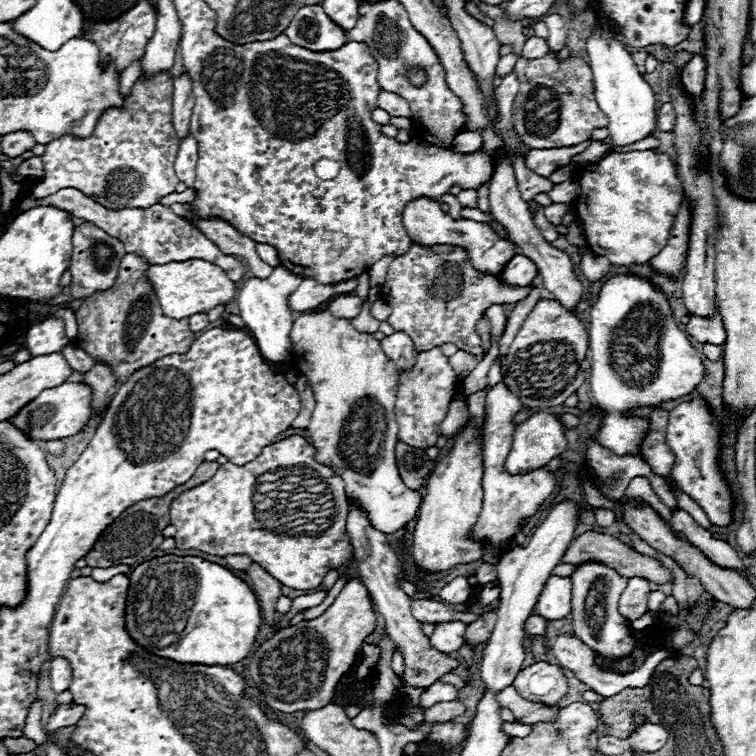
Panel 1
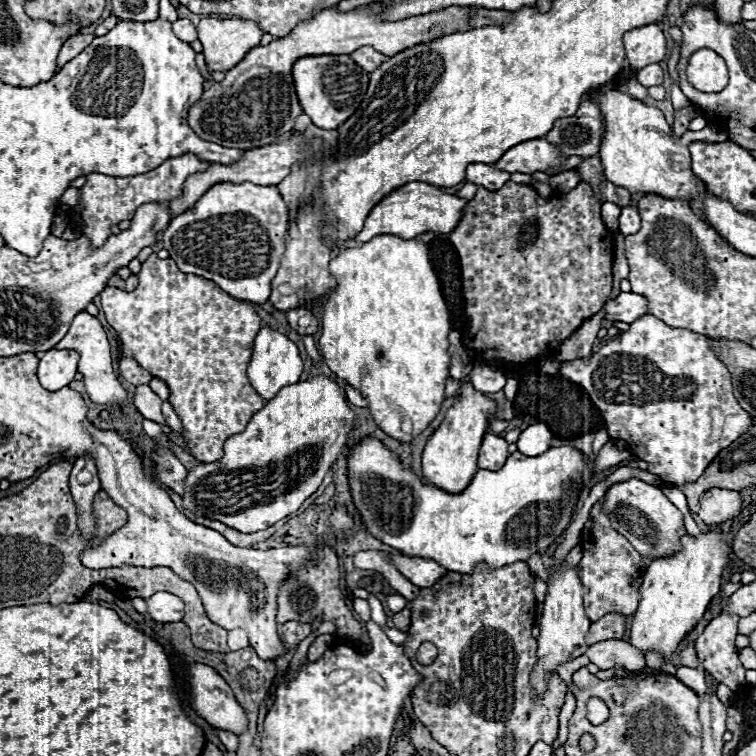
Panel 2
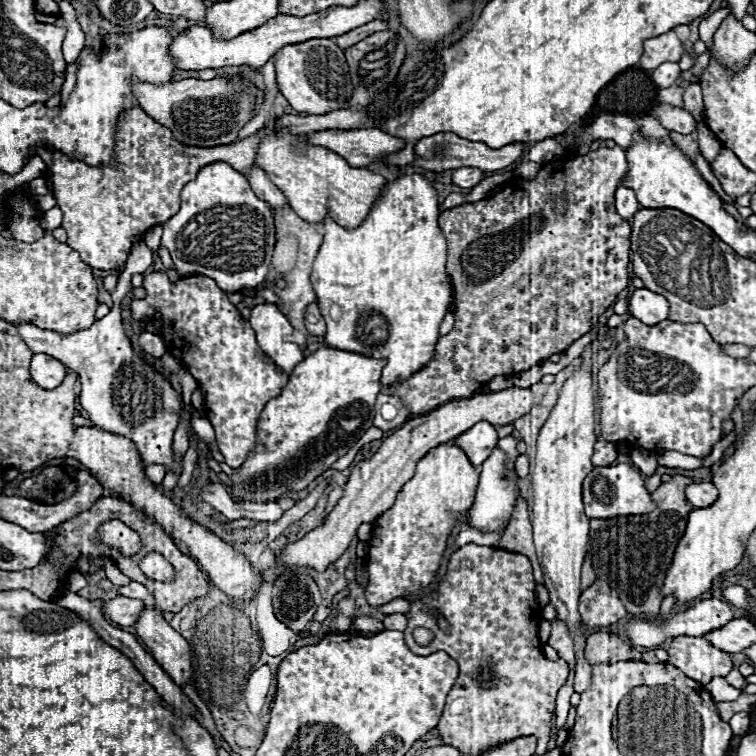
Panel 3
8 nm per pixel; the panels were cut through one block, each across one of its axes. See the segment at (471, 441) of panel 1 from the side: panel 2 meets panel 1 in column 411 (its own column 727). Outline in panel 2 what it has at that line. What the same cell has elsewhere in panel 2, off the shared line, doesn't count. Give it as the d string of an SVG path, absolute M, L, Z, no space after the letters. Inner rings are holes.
M702 532L698 538L682 536L682 550L674 556L654 560L644 574L640 588L640 606L634 614L628 644L644 656L656 650L662 656L662 674L676 674L670 658L678 650L684 636L702 620L710 600L720 592L720 576L728 558L730 546L722 532Z

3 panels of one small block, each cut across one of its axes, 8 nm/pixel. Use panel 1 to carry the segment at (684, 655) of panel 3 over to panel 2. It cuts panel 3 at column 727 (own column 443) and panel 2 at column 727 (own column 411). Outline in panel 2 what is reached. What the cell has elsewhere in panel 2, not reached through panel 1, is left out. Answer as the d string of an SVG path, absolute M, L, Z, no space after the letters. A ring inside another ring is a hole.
M722 610L696 640L696 652L702 666L730 690L746 684L744 668L734 654L734 638L738 636L738 618Z

